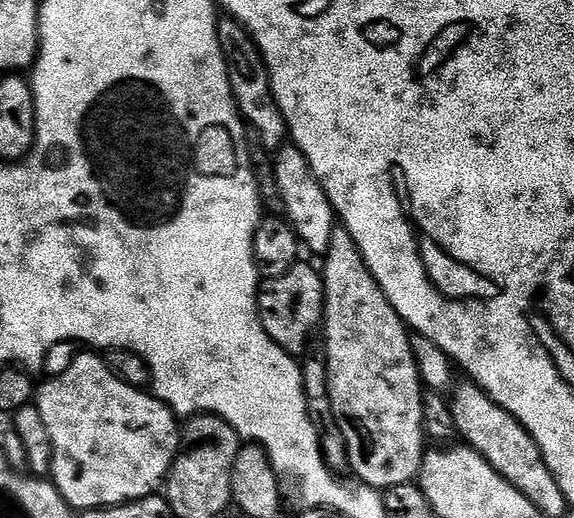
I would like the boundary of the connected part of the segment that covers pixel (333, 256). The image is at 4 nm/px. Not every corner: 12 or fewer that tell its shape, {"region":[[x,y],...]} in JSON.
{"region":[[347,230],[322,258],[326,400],[360,482],[409,485],[423,393]]}

